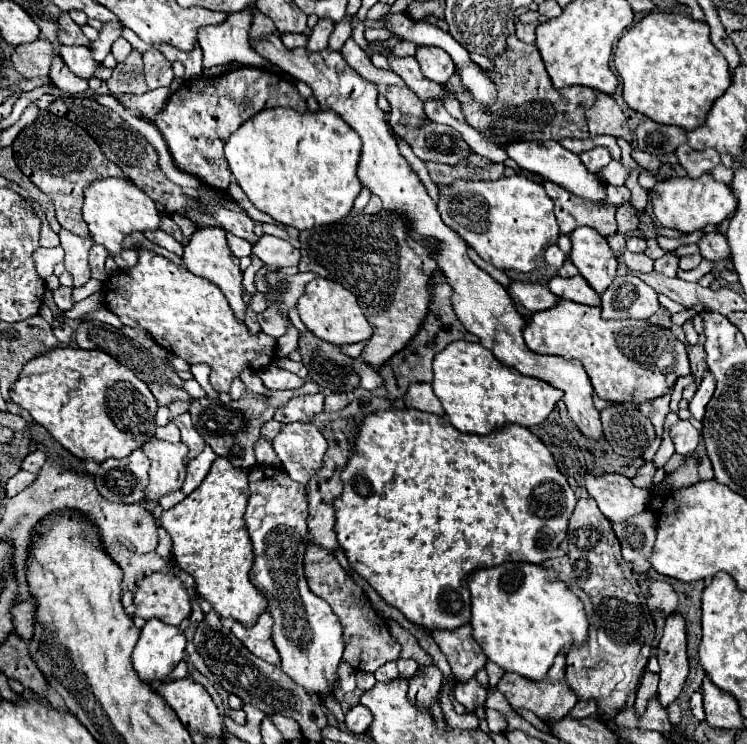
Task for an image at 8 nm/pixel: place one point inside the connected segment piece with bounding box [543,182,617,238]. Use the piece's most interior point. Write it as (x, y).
(571, 212)

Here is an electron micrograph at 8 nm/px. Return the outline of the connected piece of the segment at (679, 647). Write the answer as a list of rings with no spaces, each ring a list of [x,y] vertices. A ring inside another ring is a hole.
[[[671,614],[665,620],[663,636],[659,640],[659,702],[663,708],[675,702],[685,678],[689,674],[687,664],[687,634],[685,634],[685,620],[681,614]]]

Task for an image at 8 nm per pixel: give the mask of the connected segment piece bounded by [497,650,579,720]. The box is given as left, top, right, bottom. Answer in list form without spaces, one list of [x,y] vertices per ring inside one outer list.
[[[561,650],[555,658],[555,664],[551,666],[551,670],[547,672],[547,676],[542,681],[533,681],[528,678],[519,676],[519,674],[505,674],[499,682],[499,692],[505,694],[505,698],[509,700],[509,704],[517,710],[517,708],[525,708],[535,712],[541,720],[559,720],[563,716],[567,716],[571,712],[571,708],[577,704],[577,694],[569,688],[567,680],[565,680],[565,652]]]

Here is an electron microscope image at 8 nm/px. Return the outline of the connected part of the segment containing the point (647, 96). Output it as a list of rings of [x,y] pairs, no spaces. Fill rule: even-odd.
[[[653,10],[645,14],[643,20],[633,24],[617,42],[613,64],[619,76],[623,78],[623,100],[633,110],[645,114],[647,118],[659,124],[675,124],[685,130],[699,128],[699,124],[703,124],[707,112],[711,110],[711,104],[731,86],[727,60],[711,44],[709,26],[677,12]]]

